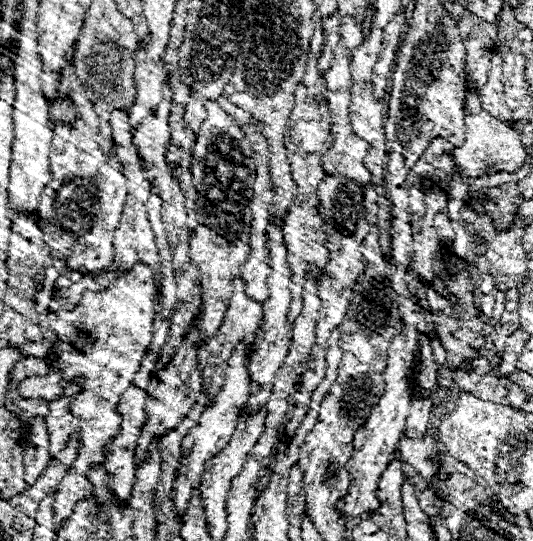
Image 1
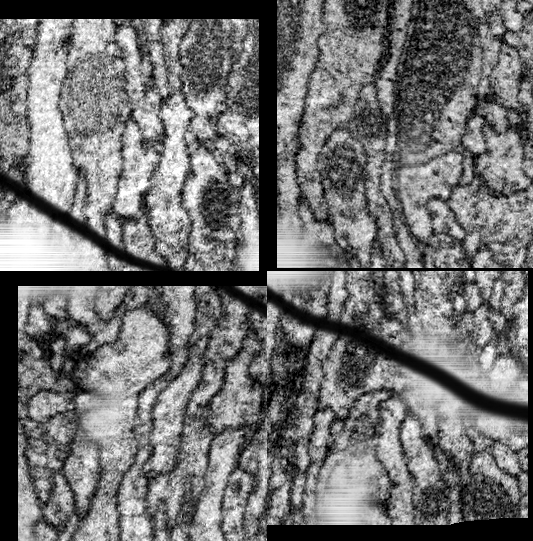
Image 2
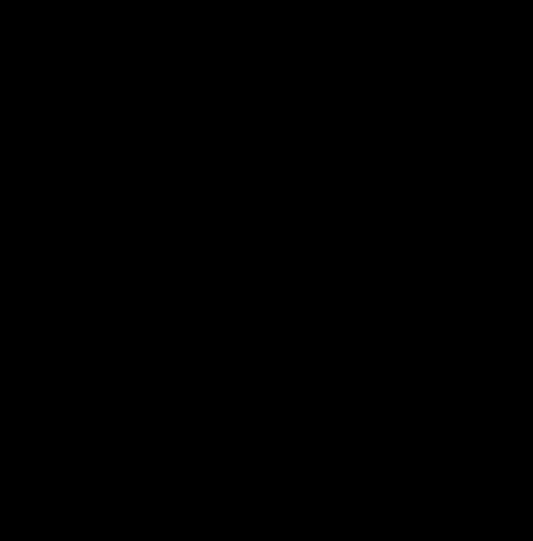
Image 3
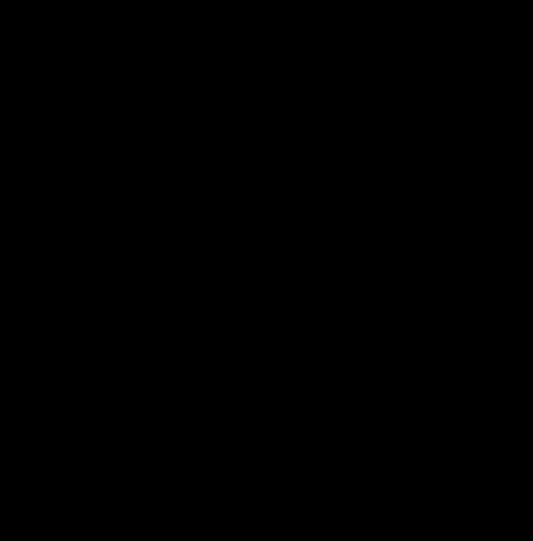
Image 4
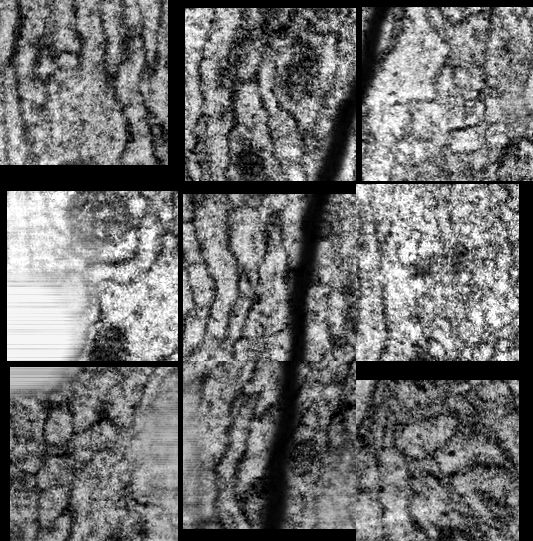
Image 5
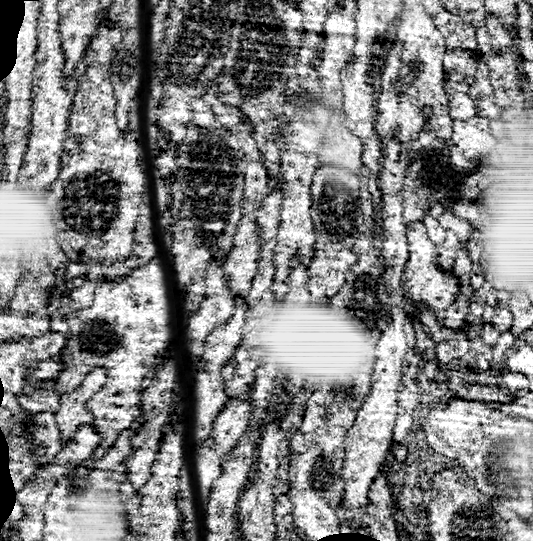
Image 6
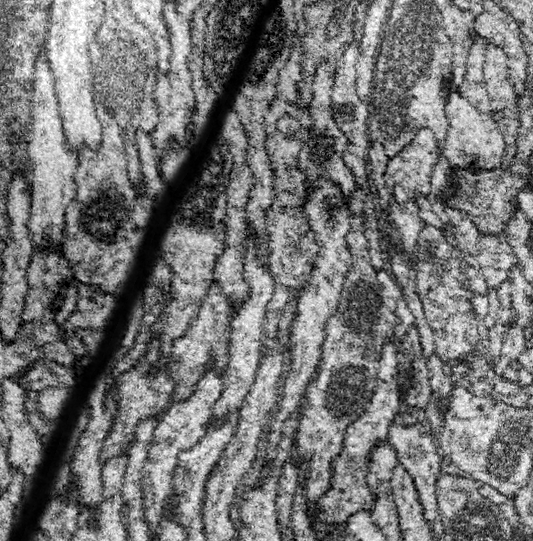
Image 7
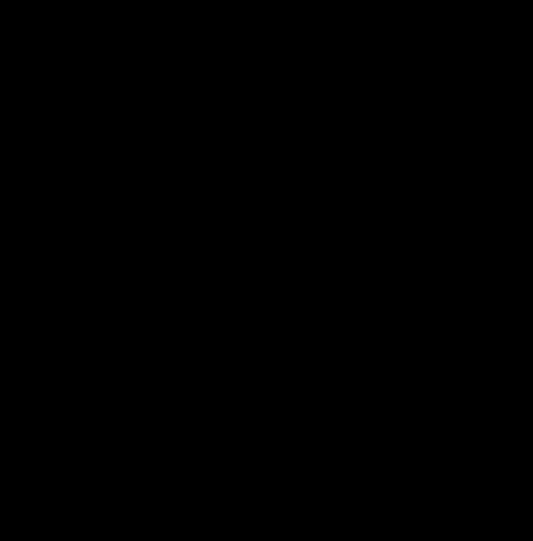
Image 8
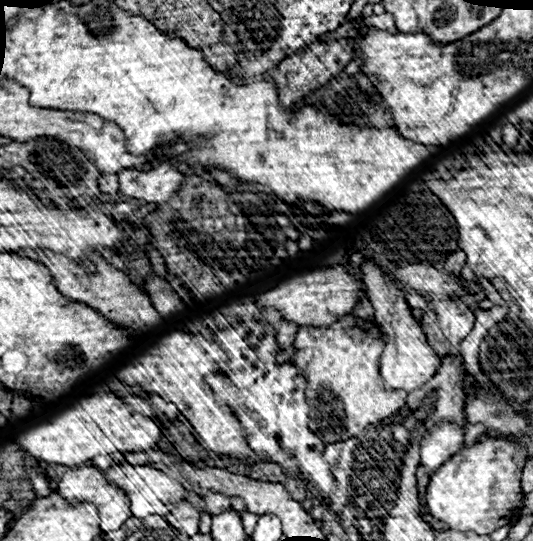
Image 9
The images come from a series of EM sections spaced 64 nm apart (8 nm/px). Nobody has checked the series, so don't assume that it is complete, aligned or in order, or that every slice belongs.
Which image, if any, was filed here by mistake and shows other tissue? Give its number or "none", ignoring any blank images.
9

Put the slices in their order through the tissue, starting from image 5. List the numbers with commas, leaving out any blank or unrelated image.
5, 6, 1, 7, 2

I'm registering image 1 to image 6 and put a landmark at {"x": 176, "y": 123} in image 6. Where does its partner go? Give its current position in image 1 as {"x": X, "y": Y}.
{"x": 192, "y": 122}

